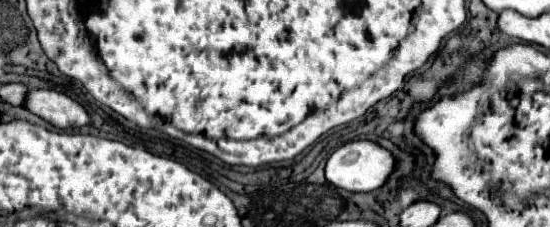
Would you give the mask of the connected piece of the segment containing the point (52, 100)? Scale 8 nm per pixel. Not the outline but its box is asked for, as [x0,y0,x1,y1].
[23,88,89,128]

